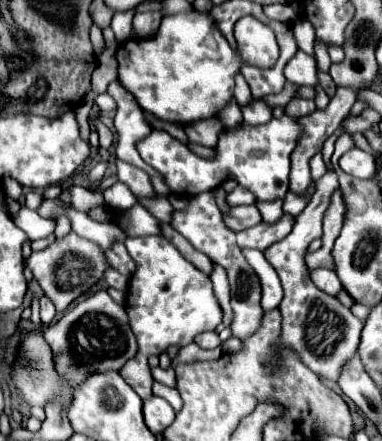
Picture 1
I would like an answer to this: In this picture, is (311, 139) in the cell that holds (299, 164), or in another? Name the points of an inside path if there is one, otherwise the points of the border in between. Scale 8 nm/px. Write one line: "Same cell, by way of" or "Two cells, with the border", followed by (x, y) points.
Same cell, by way of (307, 152)

